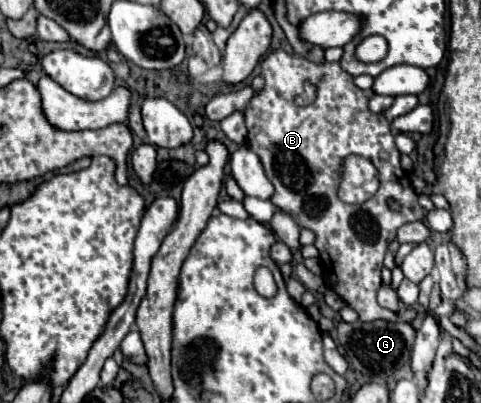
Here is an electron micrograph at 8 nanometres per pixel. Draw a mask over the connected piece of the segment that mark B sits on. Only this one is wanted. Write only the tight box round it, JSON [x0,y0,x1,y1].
[244,50,424,322]

